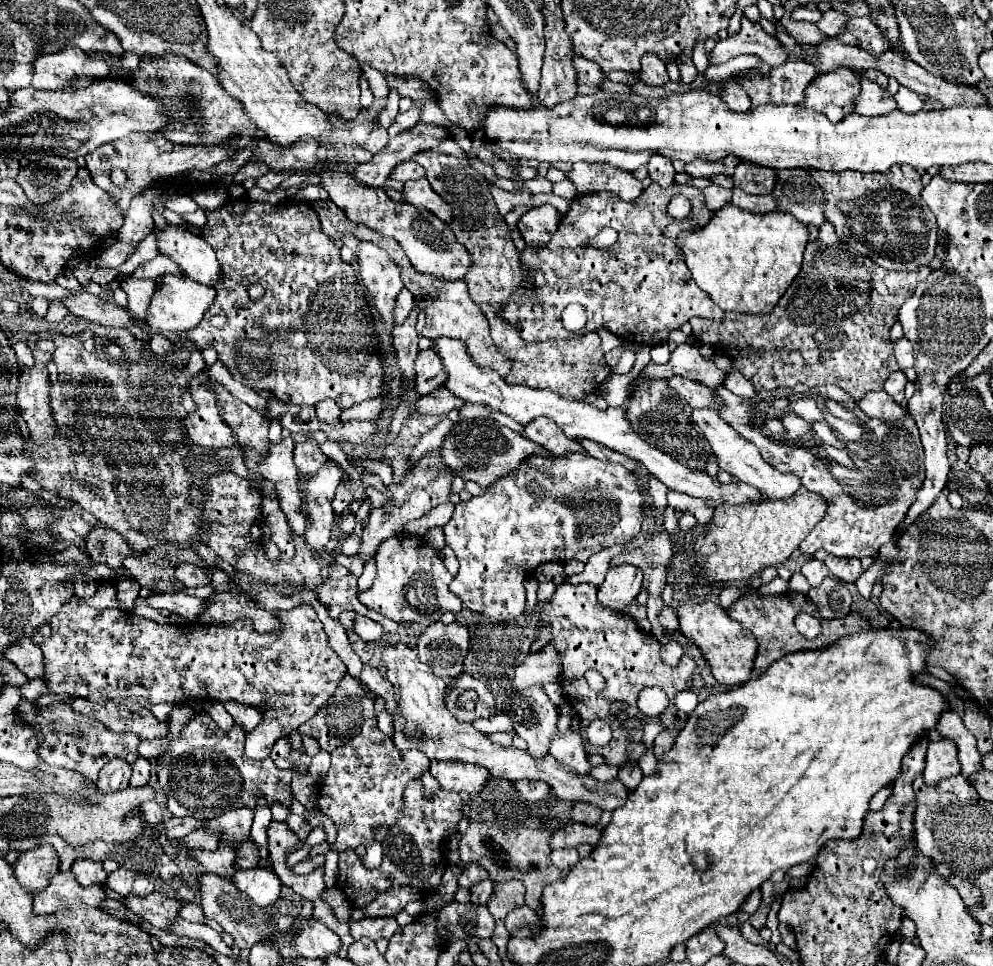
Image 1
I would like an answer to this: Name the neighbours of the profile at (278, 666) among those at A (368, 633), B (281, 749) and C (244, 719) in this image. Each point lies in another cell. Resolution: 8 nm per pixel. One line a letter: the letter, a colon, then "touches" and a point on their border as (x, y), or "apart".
A: apart
B: touches (275, 742)
C: touches (249, 704)

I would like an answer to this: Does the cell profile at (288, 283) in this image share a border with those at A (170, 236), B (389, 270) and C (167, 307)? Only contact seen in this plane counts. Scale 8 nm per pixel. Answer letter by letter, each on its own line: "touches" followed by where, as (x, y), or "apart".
A: touches (215, 255)
B: touches (376, 310)
C: touches (204, 315)

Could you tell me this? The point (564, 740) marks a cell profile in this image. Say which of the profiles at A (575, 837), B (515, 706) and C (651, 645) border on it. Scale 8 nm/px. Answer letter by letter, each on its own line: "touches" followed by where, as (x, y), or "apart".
A: apart
B: touches (550, 742)
C: touches (584, 742)

